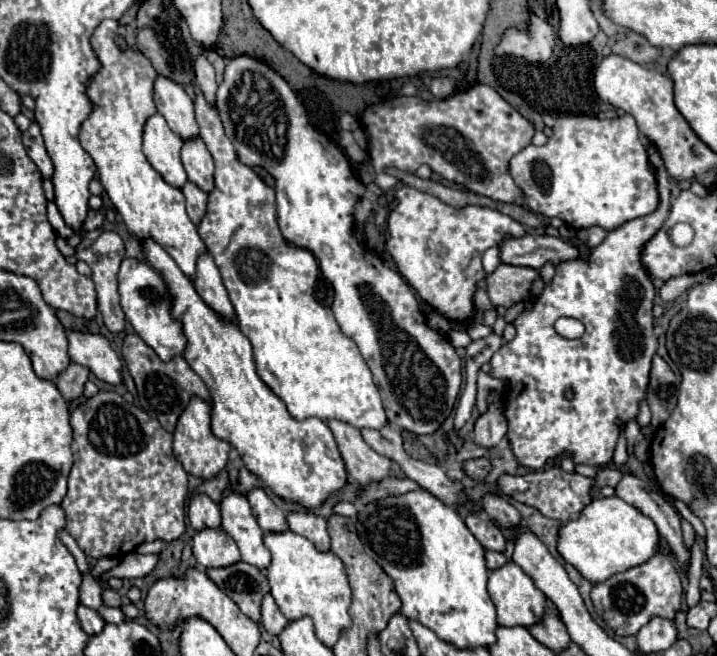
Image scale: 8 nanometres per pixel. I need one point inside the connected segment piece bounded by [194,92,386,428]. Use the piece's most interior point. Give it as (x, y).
(300, 352)

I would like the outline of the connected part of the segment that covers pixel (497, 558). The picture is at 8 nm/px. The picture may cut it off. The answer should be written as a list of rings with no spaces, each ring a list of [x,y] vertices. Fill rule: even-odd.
[[[486,550],[486,566],[488,566],[490,570],[500,568],[500,566],[504,566],[504,564],[506,564],[506,556],[504,556],[504,554],[498,554],[498,552],[494,552],[494,550]]]

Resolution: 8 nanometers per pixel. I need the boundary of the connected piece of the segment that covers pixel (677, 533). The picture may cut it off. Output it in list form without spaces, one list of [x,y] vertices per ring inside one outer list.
[[[624,474],[622,480],[616,486],[616,496],[626,500],[628,504],[636,506],[642,514],[652,518],[656,524],[660,538],[670,546],[672,554],[676,556],[680,568],[688,572],[690,568],[690,550],[684,544],[682,530],[680,530],[680,518],[678,512],[672,508],[672,504],[650,486],[648,480],[636,476],[636,474]]]

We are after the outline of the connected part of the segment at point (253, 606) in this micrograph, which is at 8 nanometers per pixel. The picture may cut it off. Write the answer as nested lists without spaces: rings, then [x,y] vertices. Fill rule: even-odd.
[[[236,562],[224,568],[206,568],[206,574],[238,604],[238,608],[248,618],[260,622],[260,602],[262,596],[270,590],[268,580],[260,568],[246,562]]]

